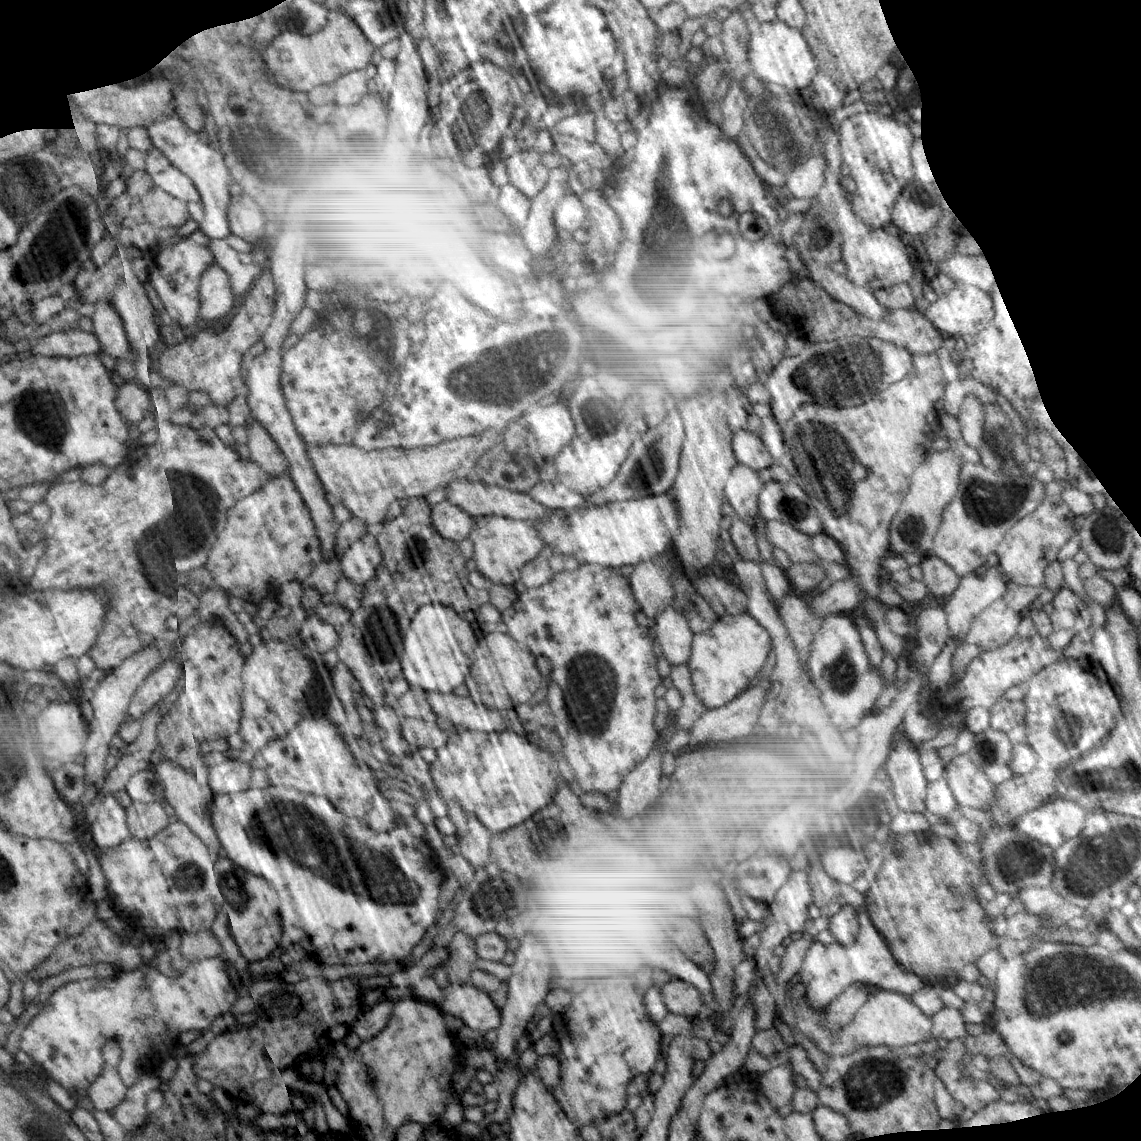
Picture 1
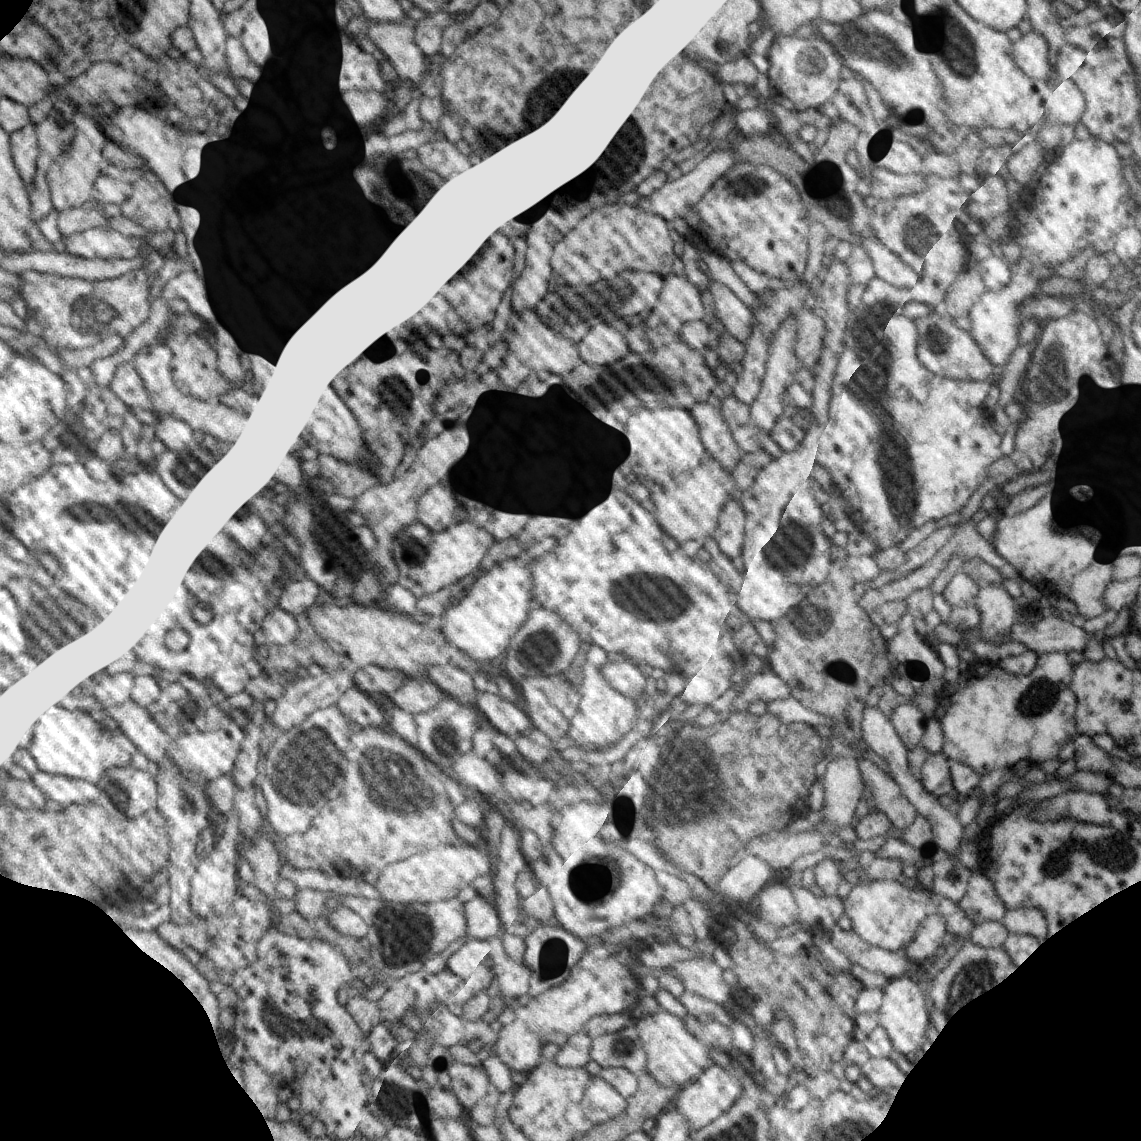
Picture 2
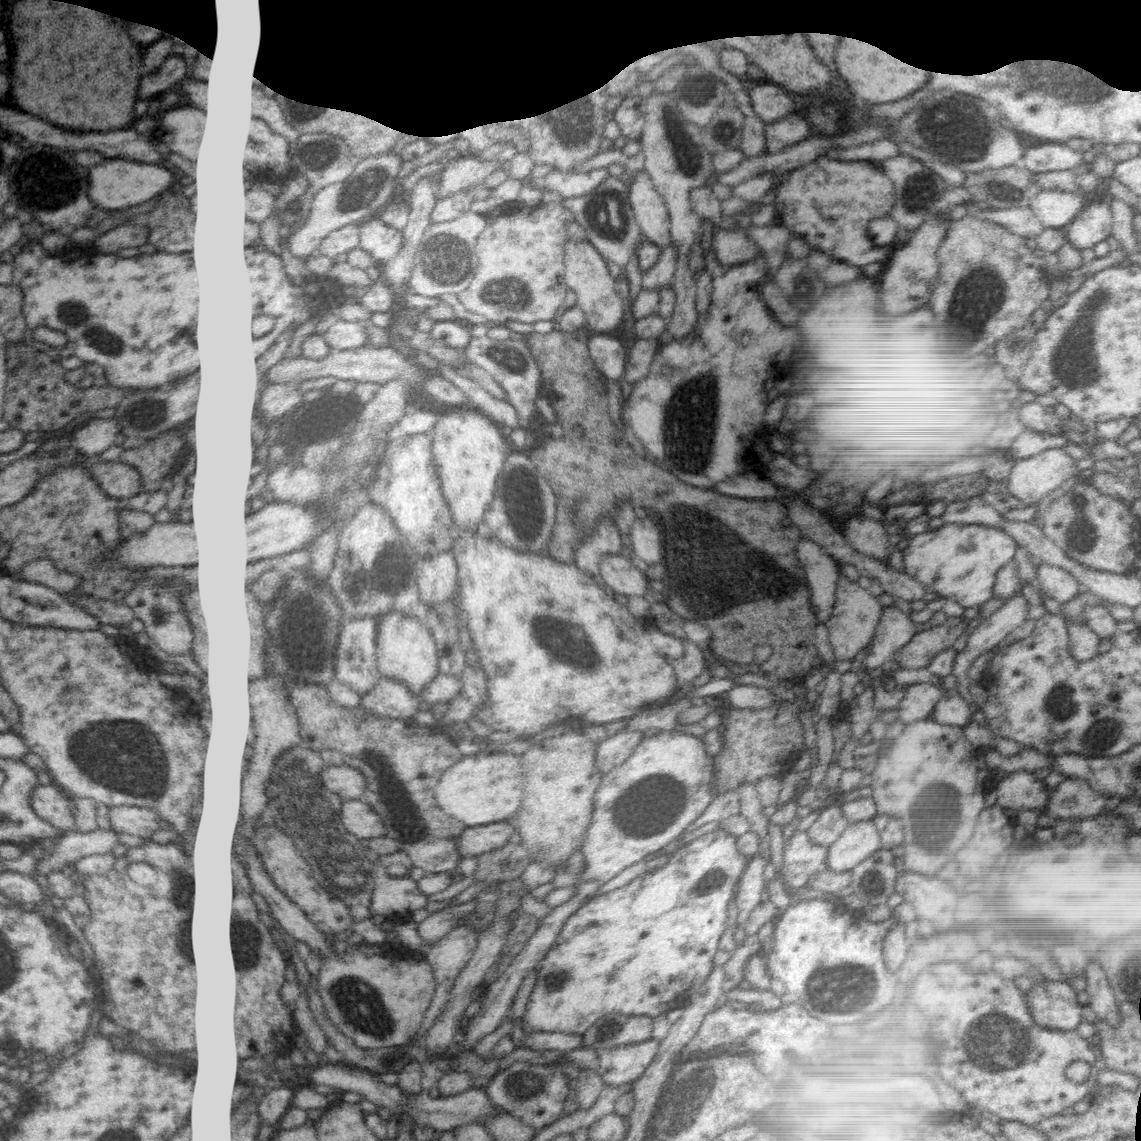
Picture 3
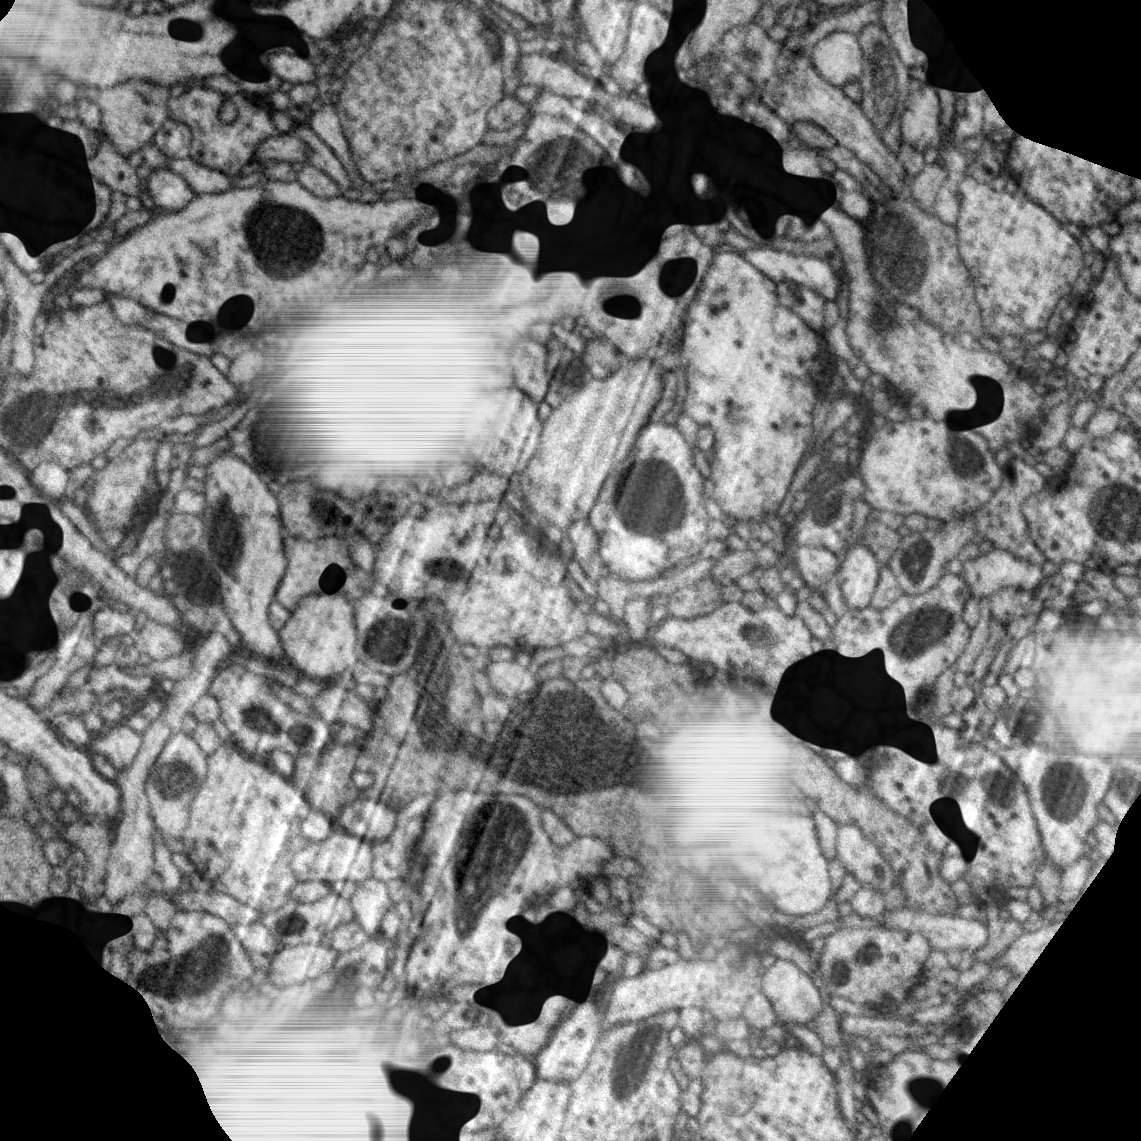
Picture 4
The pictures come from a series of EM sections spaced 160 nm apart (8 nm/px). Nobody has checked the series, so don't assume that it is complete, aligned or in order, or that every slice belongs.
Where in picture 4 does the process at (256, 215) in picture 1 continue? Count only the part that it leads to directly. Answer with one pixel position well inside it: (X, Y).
(171, 191)

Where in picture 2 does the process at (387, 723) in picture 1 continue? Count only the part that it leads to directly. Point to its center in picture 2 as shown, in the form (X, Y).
(747, 387)

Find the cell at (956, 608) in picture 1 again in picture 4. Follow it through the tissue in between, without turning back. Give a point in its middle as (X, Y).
(293, 964)

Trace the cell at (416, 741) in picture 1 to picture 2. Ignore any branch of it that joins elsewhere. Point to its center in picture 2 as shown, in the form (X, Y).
(781, 374)

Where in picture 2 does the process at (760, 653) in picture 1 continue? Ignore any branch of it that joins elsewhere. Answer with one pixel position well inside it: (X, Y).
(605, 715)

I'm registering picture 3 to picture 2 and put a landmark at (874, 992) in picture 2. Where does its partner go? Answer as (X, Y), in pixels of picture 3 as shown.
(989, 489)

